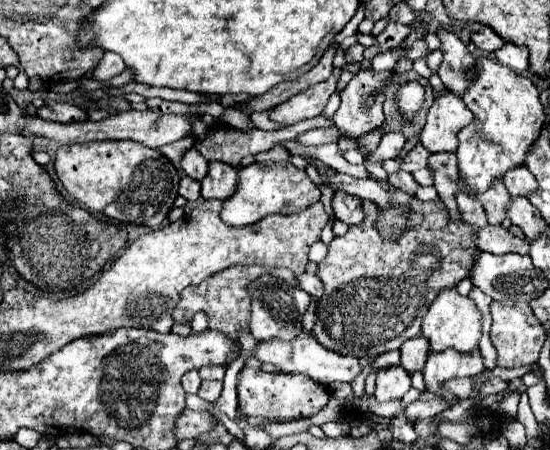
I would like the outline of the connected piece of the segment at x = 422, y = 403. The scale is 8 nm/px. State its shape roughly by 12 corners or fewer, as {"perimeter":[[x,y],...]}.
{"perimeter":[[421,393],[407,405],[405,417],[411,423],[435,417],[451,403]]}

